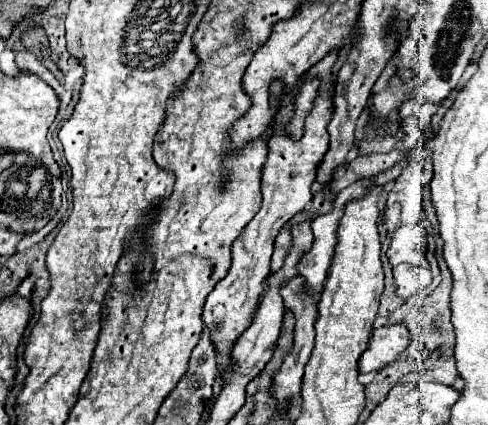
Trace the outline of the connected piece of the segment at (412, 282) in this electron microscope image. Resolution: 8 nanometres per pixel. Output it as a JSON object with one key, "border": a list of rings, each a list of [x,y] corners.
{"border":[[[399,264],[393,268],[393,278],[395,278],[397,296],[407,300],[415,292],[425,290],[431,284],[431,270],[409,266],[409,264]]]}

